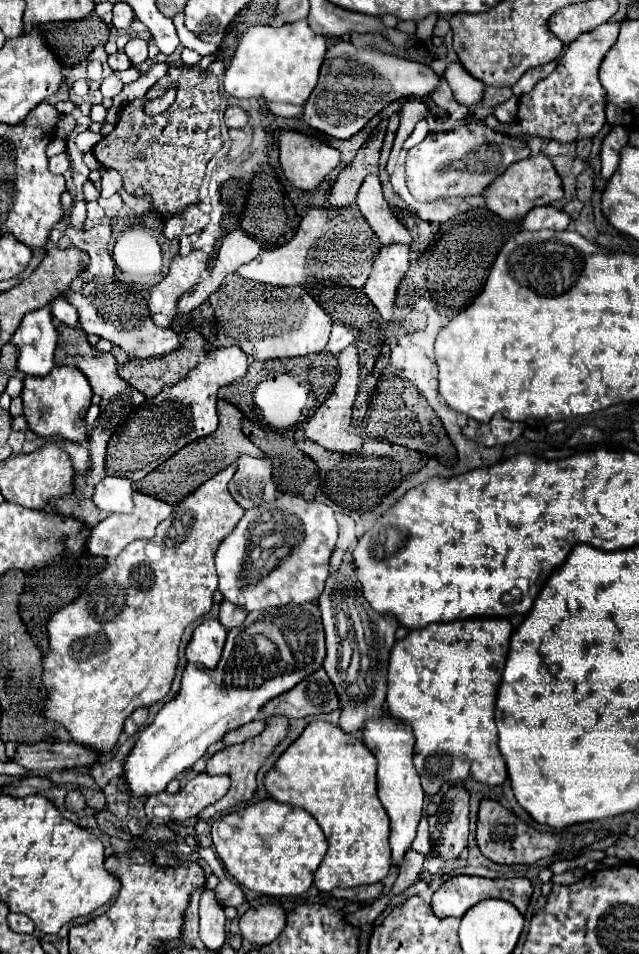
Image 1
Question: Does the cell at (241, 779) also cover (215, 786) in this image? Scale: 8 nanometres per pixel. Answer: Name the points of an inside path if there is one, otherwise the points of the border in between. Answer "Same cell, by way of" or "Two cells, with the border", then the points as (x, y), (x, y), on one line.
Two cells, with the border (196, 820), (197, 815), (201, 811), (206, 811), (226, 795), (231, 784), (229, 776), (212, 776), (205, 771)

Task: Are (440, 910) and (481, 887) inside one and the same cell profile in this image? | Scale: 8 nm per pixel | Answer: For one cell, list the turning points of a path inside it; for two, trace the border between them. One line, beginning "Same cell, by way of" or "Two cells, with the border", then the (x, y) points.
Same cell, by way of (455, 905)

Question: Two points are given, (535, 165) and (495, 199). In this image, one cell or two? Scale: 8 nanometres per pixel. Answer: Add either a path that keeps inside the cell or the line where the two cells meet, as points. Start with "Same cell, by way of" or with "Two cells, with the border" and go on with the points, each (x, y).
Same cell, by way of (511, 182)

